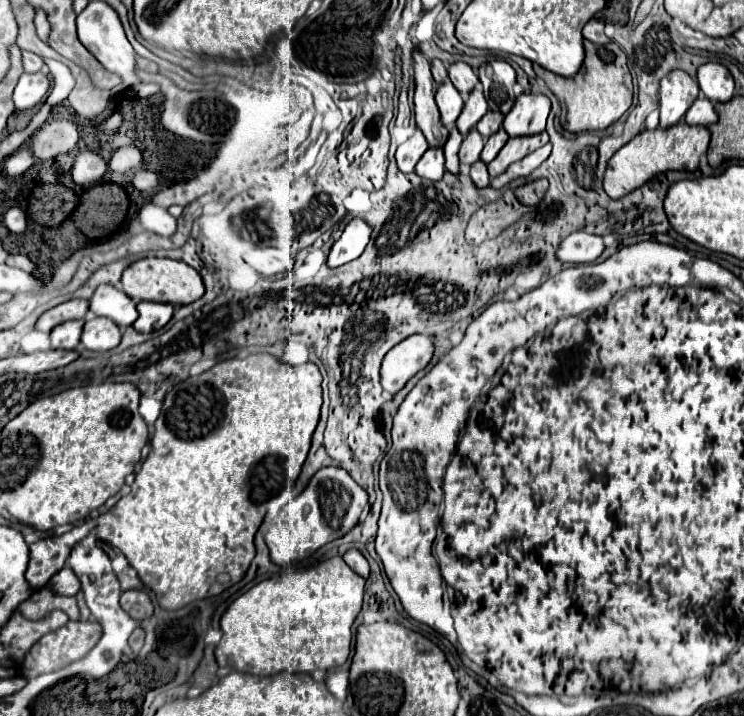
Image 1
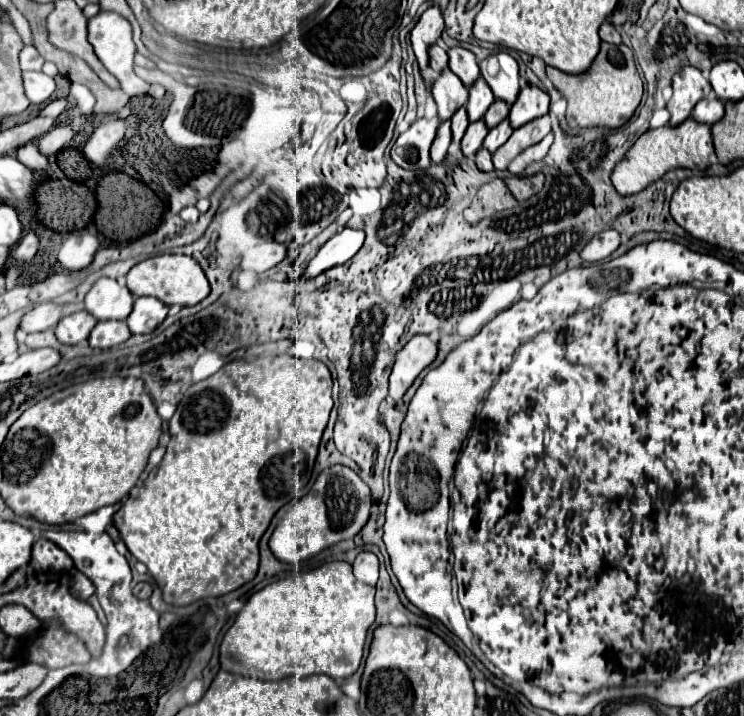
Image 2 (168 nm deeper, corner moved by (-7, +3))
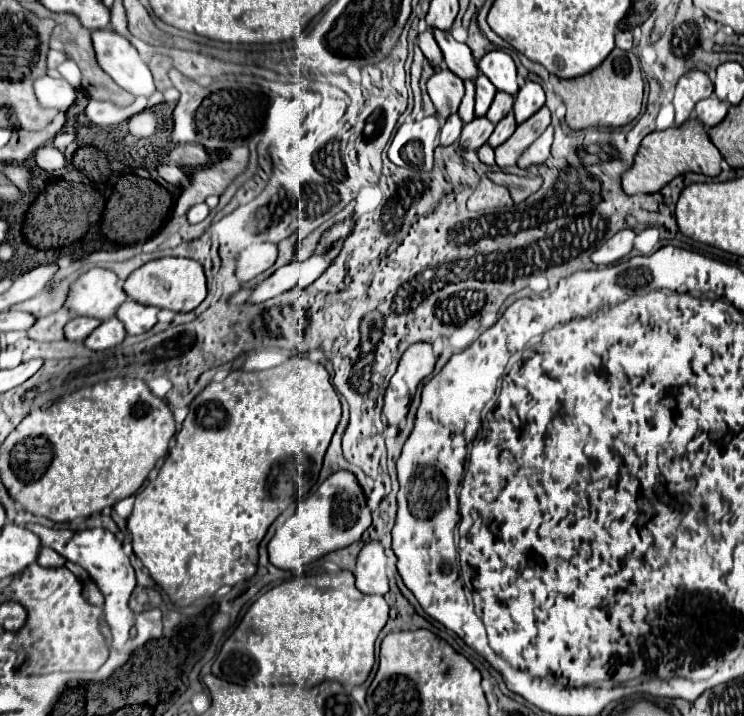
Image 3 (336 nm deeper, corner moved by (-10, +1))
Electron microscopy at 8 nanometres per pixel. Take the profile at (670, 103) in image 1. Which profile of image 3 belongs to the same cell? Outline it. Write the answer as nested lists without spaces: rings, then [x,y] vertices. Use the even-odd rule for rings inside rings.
[[[691,70],[687,74],[683,74],[677,82],[677,88],[675,88],[675,98],[673,98],[673,106],[675,106],[675,126],[683,124],[695,104],[699,100],[705,100],[713,94],[713,82],[709,80],[709,76],[701,70]]]

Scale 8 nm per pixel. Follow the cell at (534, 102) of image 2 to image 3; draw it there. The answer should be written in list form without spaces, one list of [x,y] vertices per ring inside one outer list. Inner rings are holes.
[[[527,82],[525,86],[521,86],[515,96],[515,106],[513,106],[517,124],[523,124],[525,120],[529,120],[543,106],[545,106],[545,92],[543,92],[541,84]]]

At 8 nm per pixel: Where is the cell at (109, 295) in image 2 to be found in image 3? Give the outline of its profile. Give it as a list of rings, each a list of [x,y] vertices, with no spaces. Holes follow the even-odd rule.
[[[93,268],[73,282],[67,308],[73,308],[79,316],[107,320],[117,314],[119,306],[127,300],[119,278],[105,268]]]

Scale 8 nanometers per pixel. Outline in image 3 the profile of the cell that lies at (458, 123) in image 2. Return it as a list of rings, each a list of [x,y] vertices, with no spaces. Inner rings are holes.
[[[465,80],[465,98],[463,98],[463,102],[459,106],[459,112],[457,112],[459,118],[463,120],[463,124],[467,124],[475,118],[473,104],[475,104],[475,84],[473,84],[473,80]]]

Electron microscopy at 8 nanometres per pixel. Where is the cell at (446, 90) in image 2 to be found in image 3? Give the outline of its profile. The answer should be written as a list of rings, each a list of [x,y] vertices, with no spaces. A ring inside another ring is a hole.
[[[441,66],[441,70],[437,70],[429,82],[427,82],[427,90],[429,90],[429,96],[431,96],[431,102],[437,110],[437,116],[441,120],[449,118],[451,114],[457,112],[461,100],[463,100],[463,94],[465,94],[465,88],[463,88],[463,80],[459,76],[455,76],[449,68]]]

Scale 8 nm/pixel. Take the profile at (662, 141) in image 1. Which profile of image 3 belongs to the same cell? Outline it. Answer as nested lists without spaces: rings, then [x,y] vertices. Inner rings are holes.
[[[691,116],[681,126],[671,126],[661,132],[651,132],[641,140],[639,152],[635,154],[633,166],[621,176],[625,194],[653,194],[659,192],[667,182],[685,172],[697,172],[705,176],[719,176],[721,172],[721,152],[709,140],[709,134],[695,116]]]

